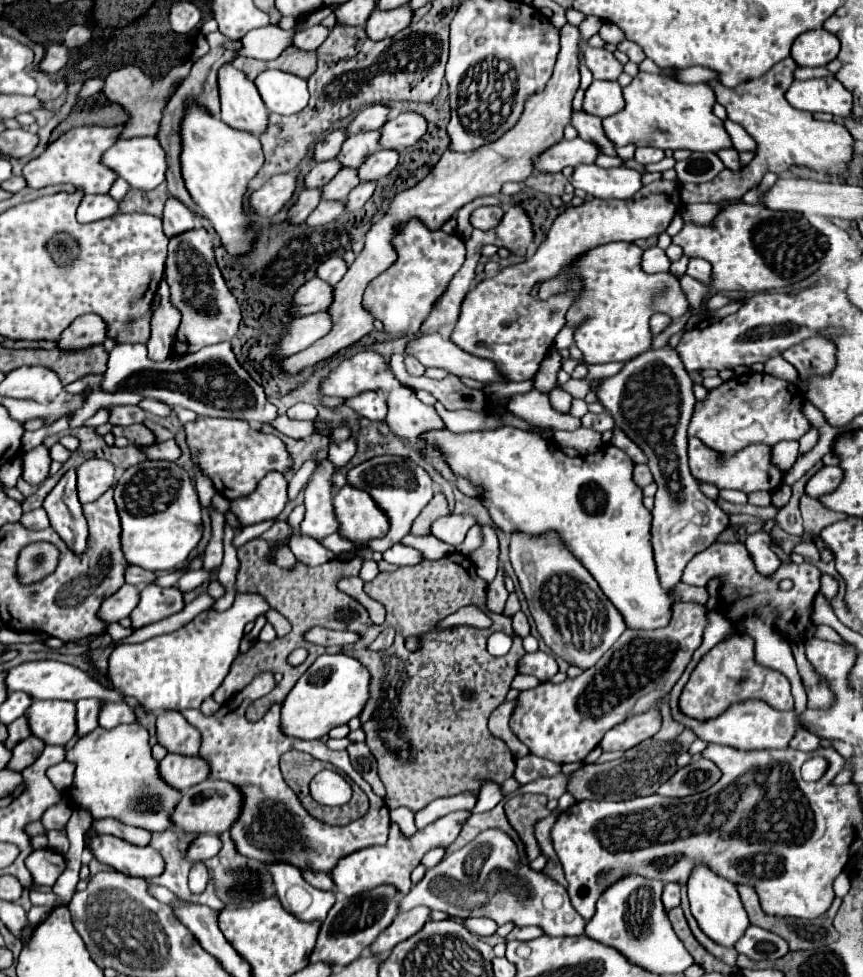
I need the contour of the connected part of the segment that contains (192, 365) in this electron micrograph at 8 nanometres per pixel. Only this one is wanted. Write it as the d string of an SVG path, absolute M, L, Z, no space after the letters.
M229 342L205 346L195 354L185 354L165 362L149 360L145 344L115 346L109 356L101 388L107 392L135 392L169 406L193 410L199 416L227 416L251 424L267 424L277 418L277 408L267 400L263 388L239 366Z

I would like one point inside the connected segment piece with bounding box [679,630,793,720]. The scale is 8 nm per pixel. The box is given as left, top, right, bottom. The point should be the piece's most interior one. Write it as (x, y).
(727, 674)

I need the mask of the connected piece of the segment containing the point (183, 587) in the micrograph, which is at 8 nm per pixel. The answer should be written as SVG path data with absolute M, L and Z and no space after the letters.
M197 570L197 572L187 572L185 576L181 576L181 580L177 582L177 588L181 592L187 592L187 590L193 590L195 586L199 586L201 582L209 580L209 574L205 570Z

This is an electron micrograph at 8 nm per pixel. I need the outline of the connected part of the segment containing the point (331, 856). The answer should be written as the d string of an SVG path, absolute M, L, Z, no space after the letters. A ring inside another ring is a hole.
M261 672L239 694L227 700L217 714L203 716L199 710L183 710L183 716L187 718L187 722L191 722L191 726L195 726L201 732L201 756L209 764L209 776L231 782L243 794L241 814L235 820L235 826L231 826L229 830L231 840L235 842L235 850L257 864L269 866L271 862L287 862L291 866L297 866L299 870L315 870L329 874L337 866L337 862L349 856L351 852L387 842L391 824L389 808L383 798L373 794L371 786L351 766L349 754L345 750L329 750L323 740L297 740L283 736L279 728L279 704L273 704L261 720L253 724L247 722L245 708L253 702L253 698L261 698L273 688L273 672ZM289 750L305 750L311 756L323 762L331 762L333 766L345 770L345 774L351 776L351 780L359 784L361 790L367 794L371 804L367 814L359 820L353 820L347 826L331 826L311 816L281 776L279 756Z

